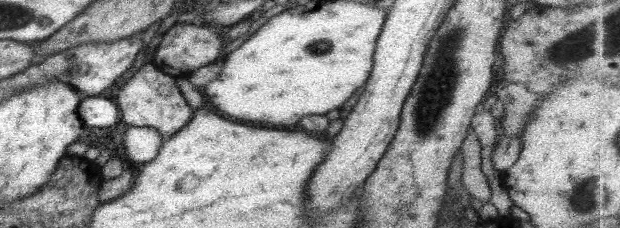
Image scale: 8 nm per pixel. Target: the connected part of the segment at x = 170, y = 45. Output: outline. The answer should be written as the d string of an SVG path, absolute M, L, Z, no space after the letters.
M169 21L163 27L161 40L152 53L150 64L168 76L182 78L197 68L216 62L220 59L222 48L218 32L213 26Z

